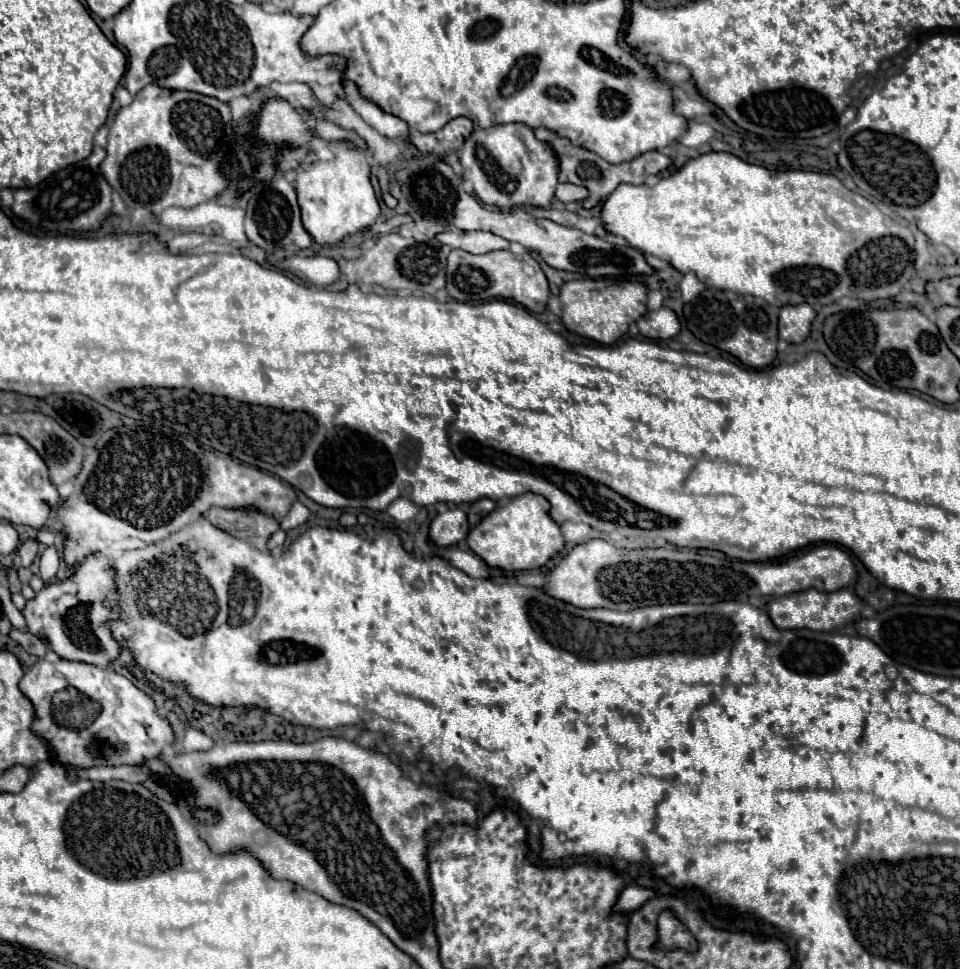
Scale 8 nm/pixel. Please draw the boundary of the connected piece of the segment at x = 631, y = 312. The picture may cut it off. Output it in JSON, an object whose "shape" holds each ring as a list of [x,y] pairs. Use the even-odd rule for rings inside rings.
{"shape":[[[575,279],[561,287],[559,297],[565,307],[561,319],[567,329],[603,345],[619,341],[627,333],[629,323],[637,321],[647,311],[647,287],[635,281],[617,283],[609,279]]]}

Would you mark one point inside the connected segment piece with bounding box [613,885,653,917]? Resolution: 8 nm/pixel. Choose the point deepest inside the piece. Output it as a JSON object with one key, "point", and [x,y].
{"point":[632,897]}

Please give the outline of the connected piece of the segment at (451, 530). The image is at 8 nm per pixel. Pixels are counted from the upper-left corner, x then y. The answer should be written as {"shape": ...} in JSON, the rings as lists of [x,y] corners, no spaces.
{"shape":[[[453,509],[437,515],[431,523],[431,539],[439,547],[461,543],[469,533],[467,513],[463,509]]]}

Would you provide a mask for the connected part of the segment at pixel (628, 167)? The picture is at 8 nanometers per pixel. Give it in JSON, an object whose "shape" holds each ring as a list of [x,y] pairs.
{"shape":[[[541,127],[541,129],[535,131],[535,135],[537,135],[537,139],[547,141],[547,143],[555,149],[555,153],[557,153],[557,157],[559,157],[559,181],[563,181],[563,183],[573,183],[573,185],[581,185],[581,187],[585,187],[585,189],[589,191],[589,197],[587,197],[587,201],[583,203],[585,209],[599,205],[603,199],[607,199],[607,197],[617,189],[617,185],[621,185],[621,183],[641,185],[647,175],[657,175],[657,173],[661,173],[661,171],[665,171],[667,167],[671,167],[671,163],[673,163],[669,155],[663,155],[663,153],[659,153],[659,151],[651,151],[651,153],[645,153],[645,155],[637,157],[635,161],[621,163],[621,165],[611,165],[611,163],[607,163],[605,159],[601,159],[597,153],[591,153],[589,149],[573,147],[573,143],[571,143],[569,139],[559,137],[559,135],[557,135],[555,131],[551,131],[551,129]]]}

